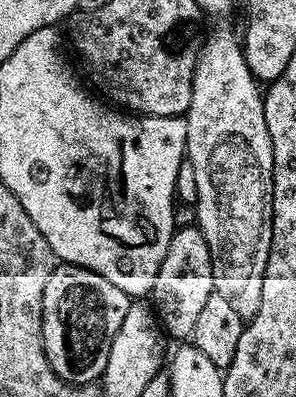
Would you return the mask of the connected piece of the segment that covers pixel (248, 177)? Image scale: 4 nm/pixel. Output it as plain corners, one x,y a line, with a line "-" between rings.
220,27
208,39
208,44
202,47
200,59
194,69
194,81
192,82
192,96
186,112
188,124
186,125
186,163
192,166
192,183
196,186
196,203
194,202
194,219
200,228
200,232
206,237
206,245
210,245
210,261
214,273
215,294
226,297
230,305
238,312
238,317
244,320
253,319
258,313
258,305
262,305
262,277
266,273
266,257
270,257
270,237
272,236
272,146
270,145
270,133
266,129
266,117
264,116
264,100
262,87
244,56
244,48
241,40
228,27

